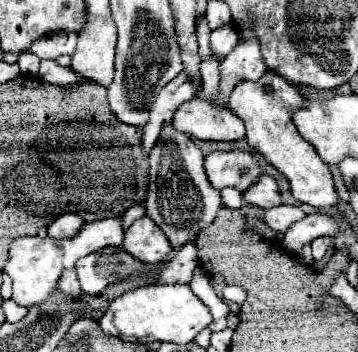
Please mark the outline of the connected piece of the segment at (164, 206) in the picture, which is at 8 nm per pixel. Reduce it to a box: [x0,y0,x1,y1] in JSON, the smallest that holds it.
[146,122,222,248]

